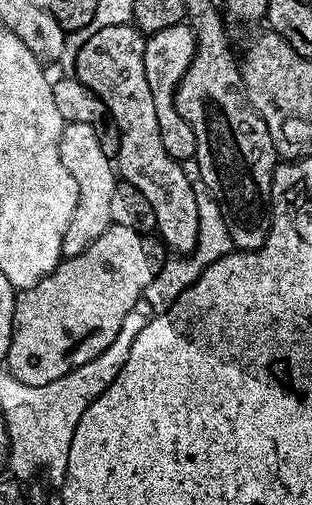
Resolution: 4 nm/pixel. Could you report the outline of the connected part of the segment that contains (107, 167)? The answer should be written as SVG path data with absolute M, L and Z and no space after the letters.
M67 122L59 140L59 157L68 173L74 177L78 185L78 201L75 213L77 220L90 221L89 236L100 237L111 225L110 197L118 184L118 177L111 161L101 150L97 133L89 124Z

